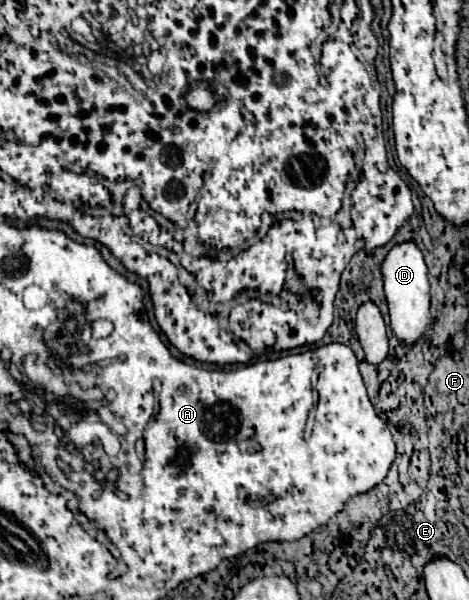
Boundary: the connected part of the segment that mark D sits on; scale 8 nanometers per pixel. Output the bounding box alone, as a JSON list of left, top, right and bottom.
[381,241,431,345]

